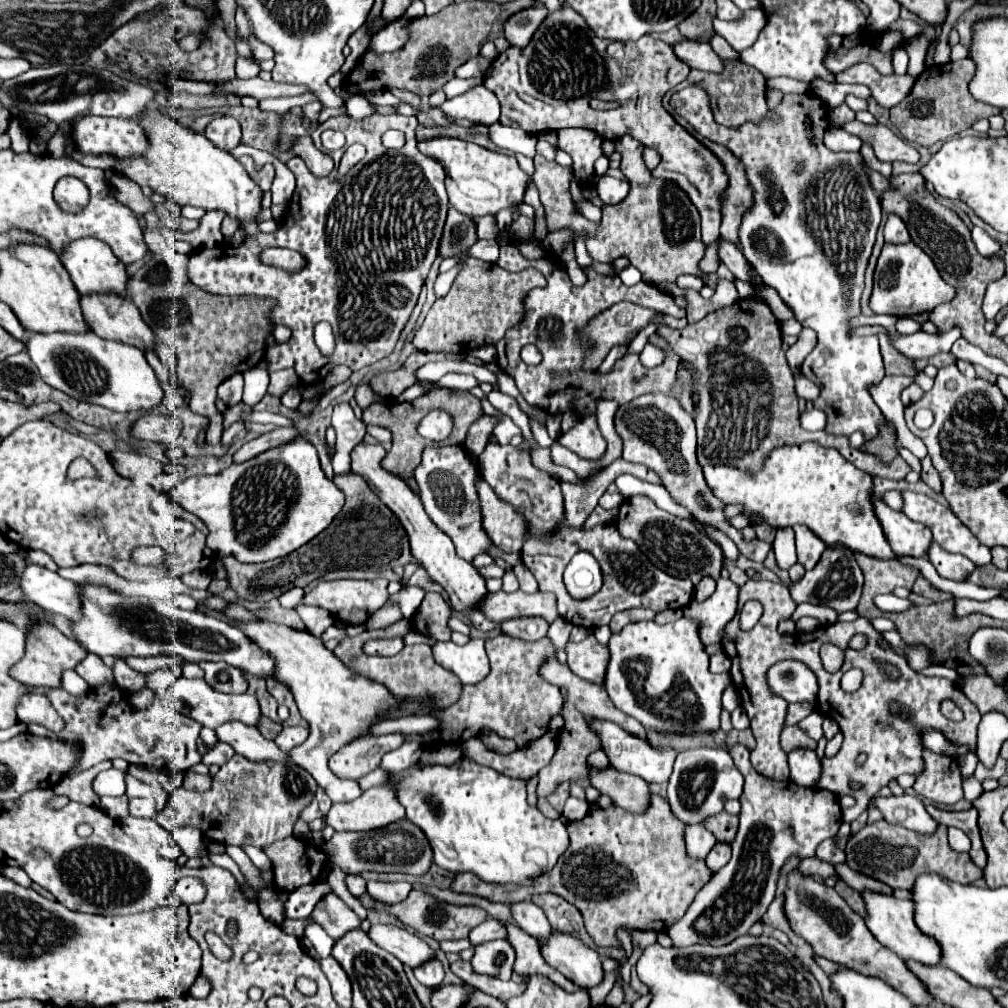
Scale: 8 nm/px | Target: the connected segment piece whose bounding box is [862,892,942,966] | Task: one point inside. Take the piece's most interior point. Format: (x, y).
(891, 921)

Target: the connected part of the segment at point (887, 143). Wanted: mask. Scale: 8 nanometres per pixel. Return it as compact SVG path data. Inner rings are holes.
M850 120L842 126L842 130L858 136L862 142L870 144L874 148L874 154L878 156L878 160L886 160L886 162L894 162L894 160L902 160L902 162L918 162L920 154L904 140L900 140L890 128L886 128L884 124L862 124L858 120Z

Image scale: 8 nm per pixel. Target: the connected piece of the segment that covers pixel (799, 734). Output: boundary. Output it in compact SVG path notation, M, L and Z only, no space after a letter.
M798 726L794 728L784 728L780 736L780 744L784 752L792 752L796 748L806 748L806 750L816 750L816 742L810 740Z

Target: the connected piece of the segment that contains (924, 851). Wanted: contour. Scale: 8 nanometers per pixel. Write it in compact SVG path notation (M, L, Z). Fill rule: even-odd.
M886 820L874 822L850 836L846 844L846 864L852 870L880 880L892 888L906 890L914 890L914 880L922 874L940 874L960 884L968 884L982 878L982 870L974 866L968 854L958 854L950 850L946 840L946 826L940 826L934 836L918 836L918 832L886 824Z

